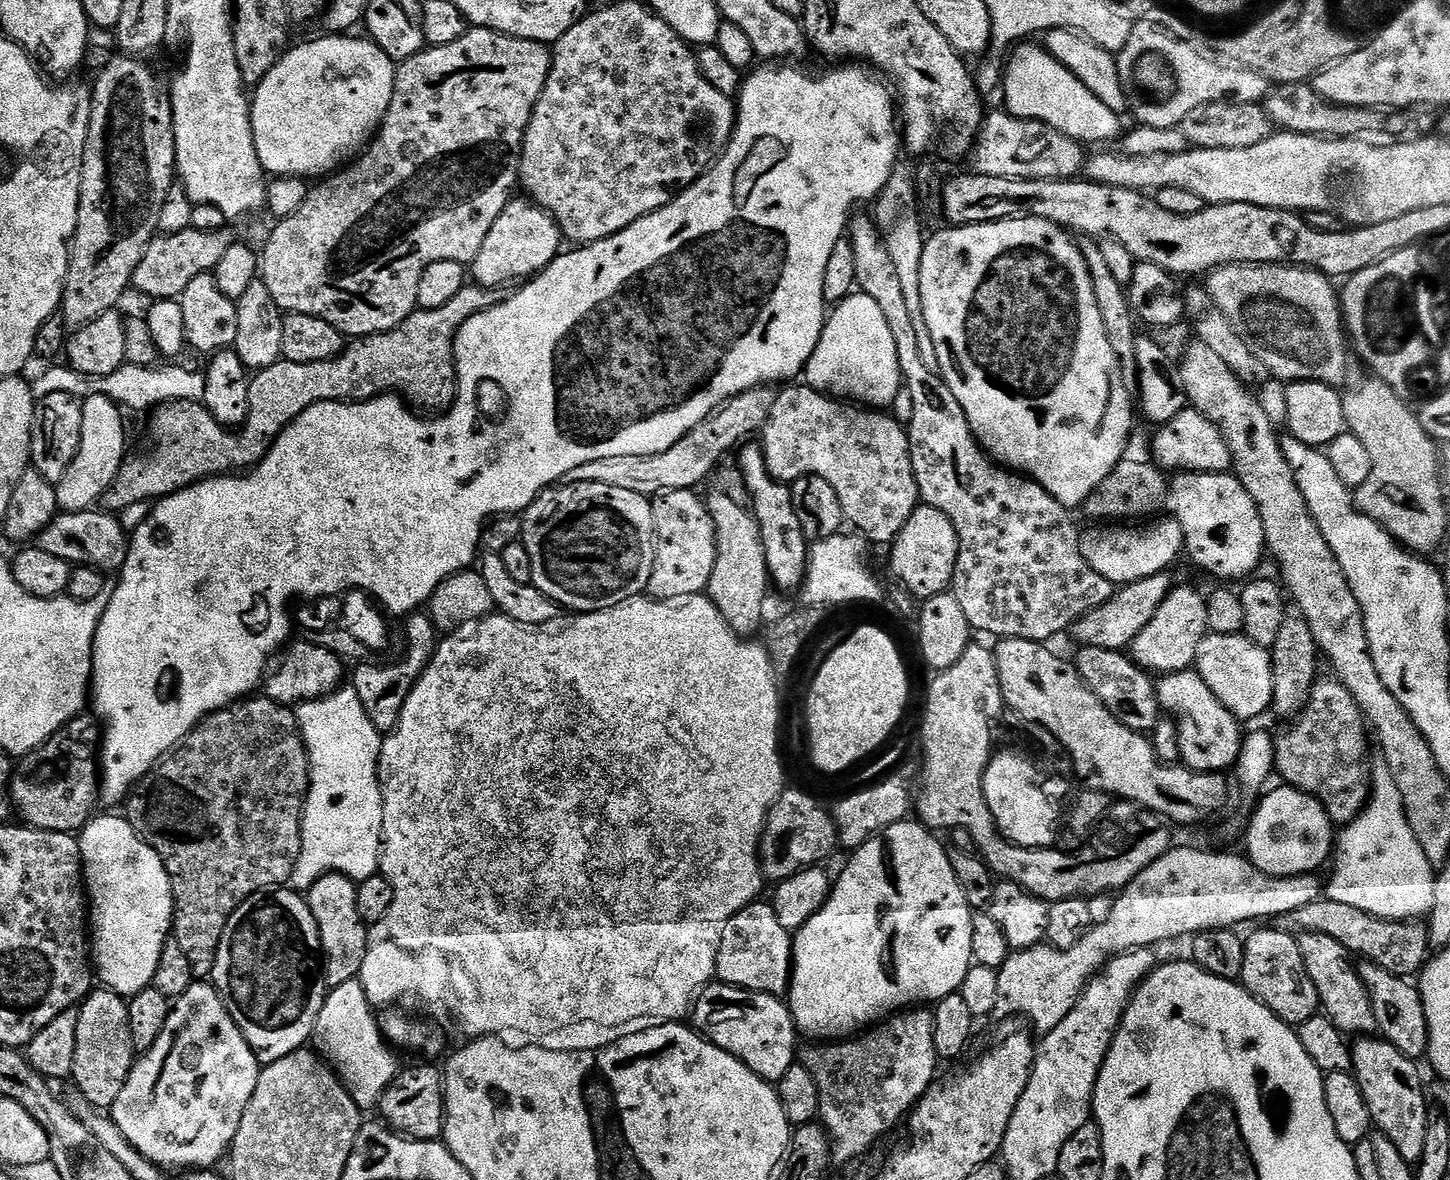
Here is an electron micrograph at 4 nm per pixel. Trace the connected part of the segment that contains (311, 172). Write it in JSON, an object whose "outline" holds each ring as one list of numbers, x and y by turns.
{"outline":[[324,34,321,40,289,47,255,85,256,97,250,100,252,129,265,173,273,177,323,178,363,152,375,137,394,98,397,65,370,38,359,40,352,35,356,34]]}

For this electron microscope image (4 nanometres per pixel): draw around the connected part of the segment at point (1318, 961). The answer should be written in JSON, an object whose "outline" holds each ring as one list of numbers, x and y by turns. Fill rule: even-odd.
{"outline":[[1302,932,1298,936,1302,958,1306,962,1306,970,1314,982,1314,990,1318,990,1320,1007,1345,1034,1372,1034,1377,1031,1374,1018,1374,1006,1370,1002,1370,994,1362,982,1357,965,1351,952,1342,946,1342,942,1334,942,1334,938,1326,938,1326,934]]}

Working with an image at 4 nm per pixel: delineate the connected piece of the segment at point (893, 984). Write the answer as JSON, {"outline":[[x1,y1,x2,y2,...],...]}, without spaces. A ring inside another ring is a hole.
{"outline":[[911,819,899,820,879,836,873,836,855,849,844,868,844,873,835,877,832,892,828,901,802,927,795,929,792,941,792,978,786,993,786,1003,792,1011,792,1020,796,1023,797,1033,801,1037,809,1036,812,1042,839,1042,857,1035,859,1024,872,1026,885,1018,899,1013,901,1010,911,1009,913,1006,928,1006,933,1002,959,993,962,982,966,978,969,968,973,967,972,947,970,946,970,930,972,929,973,909,966,902,966,894,962,894,962,886,958,886,958,878,954,878,954,870,950,866,949,849,943,848,935,840,933,833,919,822]]}

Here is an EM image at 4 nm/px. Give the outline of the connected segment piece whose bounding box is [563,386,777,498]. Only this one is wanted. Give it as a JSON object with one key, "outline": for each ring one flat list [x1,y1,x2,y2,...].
{"outline":[[761,386,731,396,711,416,707,416,698,426,694,426,690,434,674,442,670,450,662,450,662,454,653,456,598,458,598,462,586,462,586,466,570,470,570,474,564,476,563,483,602,482,602,486,618,486,622,490,634,490,634,494,642,494,649,498,670,490,699,489,699,484,713,475,712,470,726,452,732,447,735,449,743,445,749,438,755,437,752,436,755,432,757,435,763,429,764,423,770,418,770,410,774,410,776,394,775,387]]}

